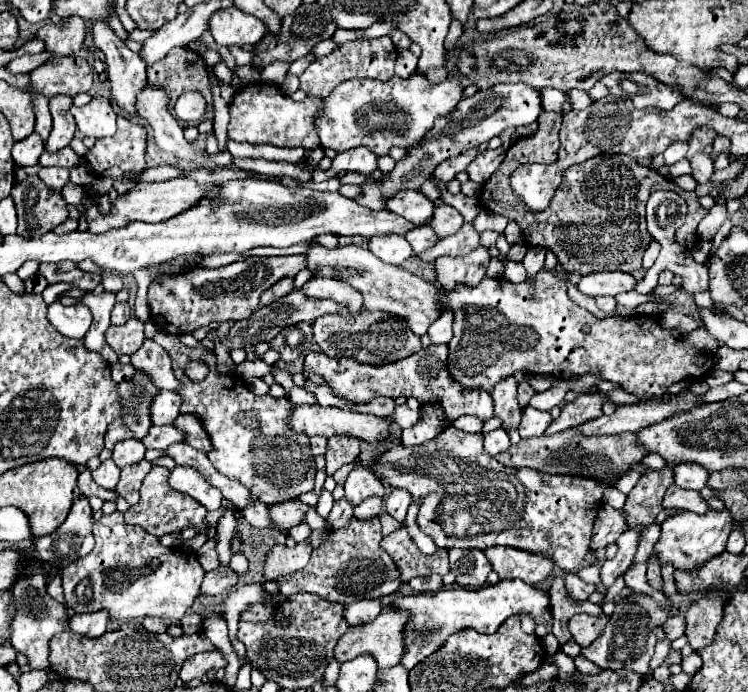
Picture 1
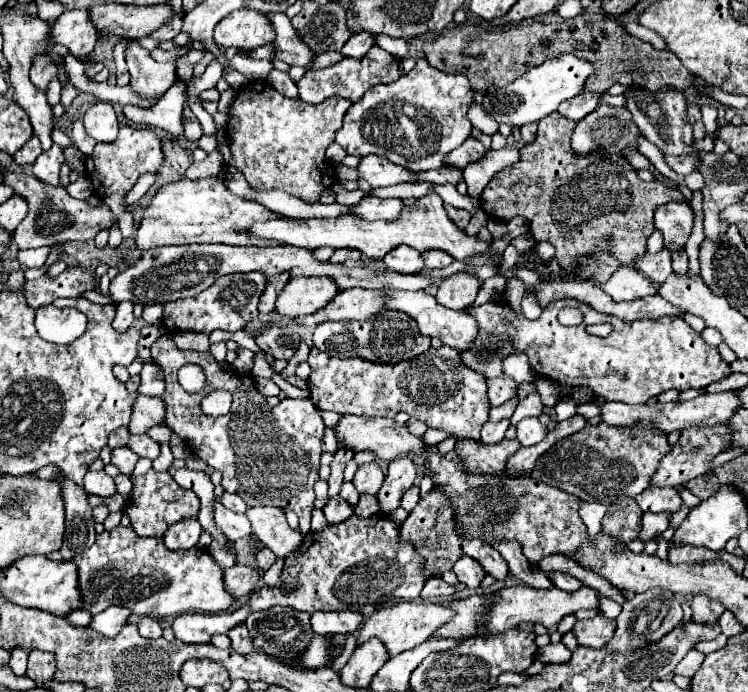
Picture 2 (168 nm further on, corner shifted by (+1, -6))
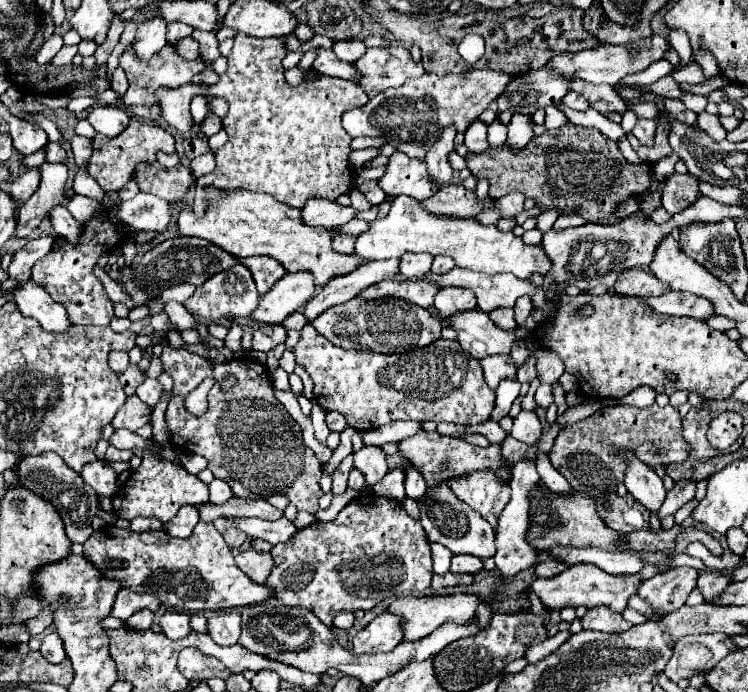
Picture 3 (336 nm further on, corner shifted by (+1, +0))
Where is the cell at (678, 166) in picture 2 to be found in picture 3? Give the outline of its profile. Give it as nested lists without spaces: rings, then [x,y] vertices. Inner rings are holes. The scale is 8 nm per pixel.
[[[639,118],[637,124],[635,124],[635,128],[631,130],[631,134],[633,134],[643,146],[651,146],[651,144],[653,144],[653,136],[655,136],[655,126],[657,126],[655,120]]]

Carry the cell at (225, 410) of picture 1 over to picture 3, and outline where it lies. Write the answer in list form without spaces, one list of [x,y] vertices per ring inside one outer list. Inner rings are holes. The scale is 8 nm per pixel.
[[[163,338],[161,362],[165,372],[175,382],[173,398],[165,412],[171,444],[175,448],[205,456],[215,478],[225,480],[237,498],[269,498],[273,494],[283,494],[297,506],[297,510],[305,510],[309,514],[319,510],[317,500],[323,494],[319,488],[323,464],[303,444],[299,424],[295,424],[285,406],[275,398],[267,368],[263,364],[249,358],[235,358],[217,364],[191,354],[185,348],[171,348],[167,338]],[[227,372],[237,376],[237,384],[225,394],[219,390],[219,384],[213,384],[207,414],[201,418],[191,416],[183,404],[185,396],[205,378],[221,382]]]

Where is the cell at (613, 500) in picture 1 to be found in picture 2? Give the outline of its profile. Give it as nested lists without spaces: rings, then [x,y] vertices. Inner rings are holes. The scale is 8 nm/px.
[[[647,488],[641,492],[635,502],[643,512],[669,512],[675,514],[681,506],[683,500],[679,496],[679,490],[675,488]]]

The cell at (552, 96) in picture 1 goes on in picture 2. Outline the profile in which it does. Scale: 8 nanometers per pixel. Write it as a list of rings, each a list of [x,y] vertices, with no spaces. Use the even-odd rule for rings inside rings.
[[[579,94],[577,98],[571,98],[571,100],[561,102],[561,106],[559,106],[557,112],[559,112],[561,116],[569,118],[569,120],[579,122],[579,120],[585,118],[589,112],[593,112],[593,108],[597,108],[599,96],[601,96],[601,94]]]

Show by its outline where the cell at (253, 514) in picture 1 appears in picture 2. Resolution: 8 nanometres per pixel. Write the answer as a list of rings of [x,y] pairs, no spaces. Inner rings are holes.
[[[225,492],[223,498],[221,498],[221,502],[223,502],[223,506],[227,506],[229,510],[233,510],[233,512],[237,512],[237,514],[245,514],[245,510],[249,508],[239,494],[229,494],[229,492]]]

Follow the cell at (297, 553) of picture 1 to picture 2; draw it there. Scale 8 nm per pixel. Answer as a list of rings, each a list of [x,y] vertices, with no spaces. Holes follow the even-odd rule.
[[[263,548],[263,550],[257,554],[257,566],[259,566],[261,570],[269,570],[271,564],[273,564],[273,560],[277,560],[277,554],[275,554],[273,550],[269,550],[269,548]]]

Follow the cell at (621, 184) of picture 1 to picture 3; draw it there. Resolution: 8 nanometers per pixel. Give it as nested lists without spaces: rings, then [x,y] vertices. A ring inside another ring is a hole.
[[[565,124],[557,130],[547,130],[539,136],[535,136],[525,148],[509,148],[507,144],[487,148],[485,152],[469,152],[467,154],[467,168],[471,170],[473,176],[477,178],[487,178],[489,180],[489,196],[491,198],[501,198],[503,192],[523,192],[527,198],[533,198],[537,206],[545,208],[557,208],[563,214],[571,214],[571,208],[579,208],[579,216],[585,218],[587,222],[599,222],[599,224],[617,224],[621,220],[615,218],[617,206],[627,198],[627,196],[641,196],[641,208],[645,208],[645,214],[649,216],[655,208],[661,206],[661,190],[663,184],[657,192],[649,190],[651,184],[651,168],[649,164],[629,164],[623,154],[619,152],[617,144],[603,136],[597,128],[585,128],[585,126],[575,126],[575,124]]]

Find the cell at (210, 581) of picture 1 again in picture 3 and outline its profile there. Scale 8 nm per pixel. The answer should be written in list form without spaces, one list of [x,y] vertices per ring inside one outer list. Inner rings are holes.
[[[243,550],[235,556],[237,566],[257,584],[263,584],[273,568],[273,558],[269,552],[255,552],[255,550]]]

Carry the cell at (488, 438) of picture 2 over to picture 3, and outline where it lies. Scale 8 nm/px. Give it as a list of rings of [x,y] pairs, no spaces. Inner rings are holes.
[[[501,380],[501,384],[497,386],[497,400],[491,412],[491,420],[499,422],[503,416],[509,414],[511,404],[519,398],[519,390],[521,390],[521,384],[517,380]]]

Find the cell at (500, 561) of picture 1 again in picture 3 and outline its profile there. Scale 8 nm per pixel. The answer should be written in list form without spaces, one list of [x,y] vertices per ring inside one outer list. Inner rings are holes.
[[[437,484],[437,488],[429,488],[425,496],[417,498],[421,526],[425,528],[431,542],[439,542],[449,548],[453,554],[473,554],[477,558],[495,556],[495,530],[491,524],[465,502],[461,502],[447,484]]]

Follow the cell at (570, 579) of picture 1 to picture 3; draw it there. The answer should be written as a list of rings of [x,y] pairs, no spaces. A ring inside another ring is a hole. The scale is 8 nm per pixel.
[[[545,558],[545,560],[539,560],[535,564],[535,574],[541,576],[541,578],[549,578],[549,576],[557,576],[559,572],[563,572],[567,566],[563,562],[555,562],[551,558]]]

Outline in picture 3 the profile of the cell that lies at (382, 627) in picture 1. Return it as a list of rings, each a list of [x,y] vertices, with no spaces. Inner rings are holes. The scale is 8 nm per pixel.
[[[449,592],[449,594],[429,594],[429,596],[403,596],[403,600],[395,600],[387,610],[391,614],[399,614],[405,618],[405,636],[403,640],[421,640],[435,632],[445,622],[469,624],[473,620],[473,612],[477,612],[477,604],[481,604],[481,596],[467,592]]]

